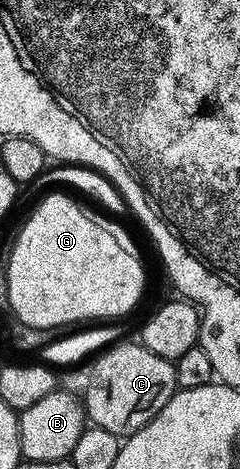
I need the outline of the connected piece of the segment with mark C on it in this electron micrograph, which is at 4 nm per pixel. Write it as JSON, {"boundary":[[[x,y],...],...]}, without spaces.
{"boundary":[[[140,342],[117,344],[107,347],[93,361],[95,364],[86,384],[84,407],[93,427],[125,438],[152,422],[152,418],[156,418],[156,414],[160,414],[174,393],[179,391],[179,387],[171,361],[160,358],[160,354],[152,354],[152,350]]]}

